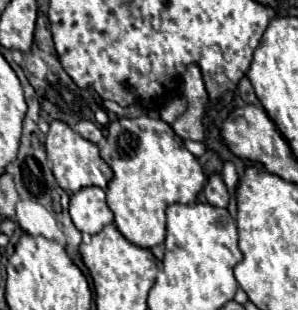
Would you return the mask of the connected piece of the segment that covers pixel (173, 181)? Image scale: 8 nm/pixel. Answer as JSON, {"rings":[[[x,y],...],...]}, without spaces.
{"rings":[[[141,115],[137,119],[121,117],[109,125],[107,143],[101,149],[101,159],[111,167],[113,177],[105,187],[107,205],[115,215],[115,225],[119,233],[137,247],[151,249],[165,241],[165,209],[171,203],[195,203],[199,191],[203,189],[207,177],[197,163],[197,159],[183,147],[181,139],[175,135],[169,123],[161,119],[153,119],[149,115]]]}

